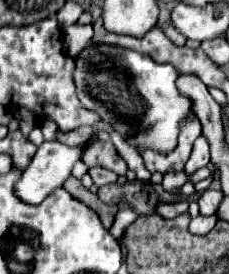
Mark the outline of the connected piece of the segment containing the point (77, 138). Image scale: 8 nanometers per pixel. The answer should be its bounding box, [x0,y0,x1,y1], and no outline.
[57,127,93,145]

